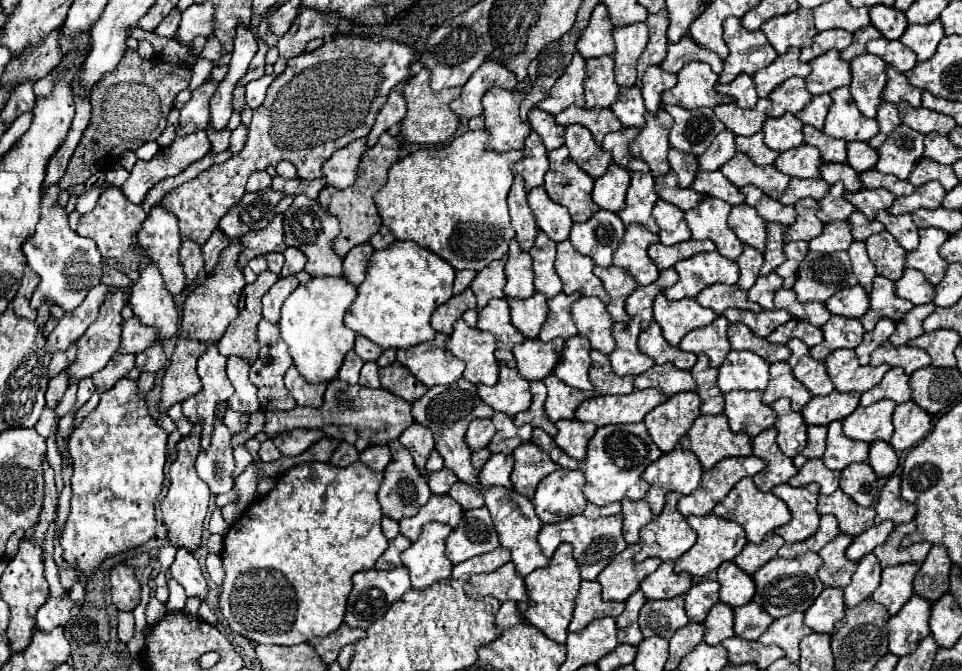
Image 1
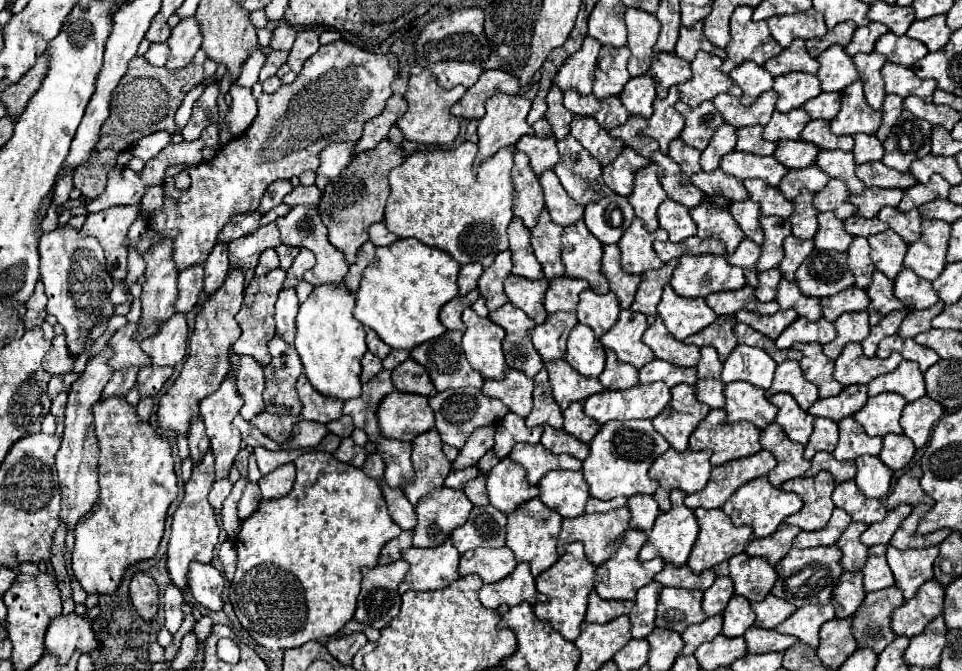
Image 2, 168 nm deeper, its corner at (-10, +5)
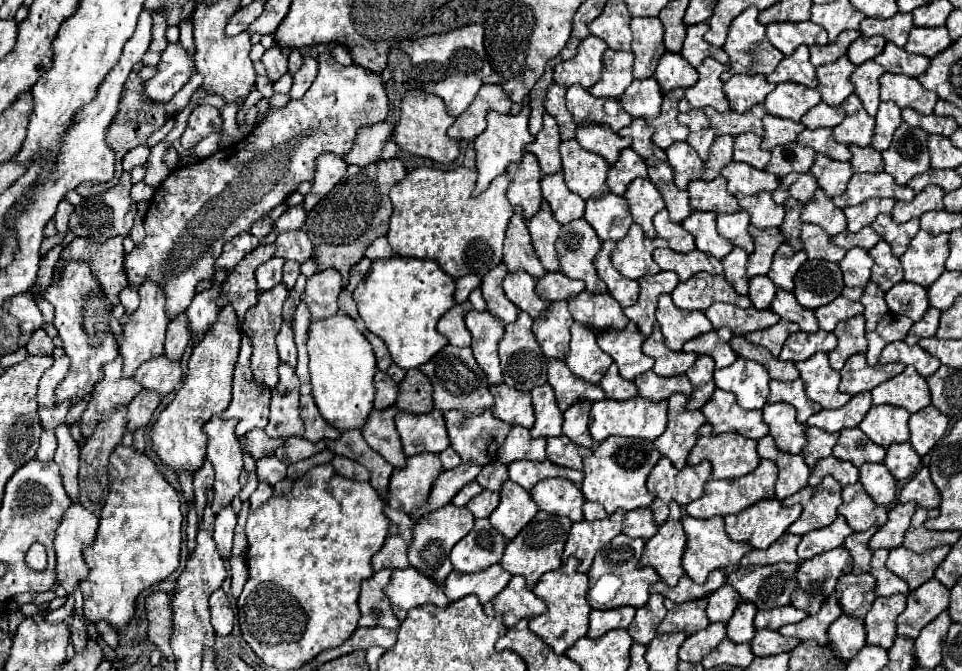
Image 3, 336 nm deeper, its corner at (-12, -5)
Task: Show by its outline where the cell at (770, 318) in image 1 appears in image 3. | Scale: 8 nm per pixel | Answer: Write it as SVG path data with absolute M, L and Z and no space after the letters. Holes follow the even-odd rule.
M778 321L772 327L766 327L762 331L752 331L750 335L746 335L746 339L754 345L762 345L766 347L774 357L780 355L780 349L784 345L784 341L788 339L790 333L800 331L798 323L790 323L790 321Z

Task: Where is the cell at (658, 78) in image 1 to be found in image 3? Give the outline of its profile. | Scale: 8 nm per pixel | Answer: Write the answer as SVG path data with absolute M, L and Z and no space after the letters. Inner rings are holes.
M664 53L656 67L654 77L656 77L662 93L670 93L678 87L686 89L698 81L696 69L690 67L690 63L684 61L682 55L678 55L678 53Z

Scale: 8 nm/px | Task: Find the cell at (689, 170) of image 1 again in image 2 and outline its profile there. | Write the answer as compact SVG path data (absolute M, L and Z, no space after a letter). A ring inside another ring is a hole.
M674 139L674 141L672 141L668 155L680 165L684 179L688 179L690 175L702 171L702 169L700 169L700 151L684 145L682 139Z

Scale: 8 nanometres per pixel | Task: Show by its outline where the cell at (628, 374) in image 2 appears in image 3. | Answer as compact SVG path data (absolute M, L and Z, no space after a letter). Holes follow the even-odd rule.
M614 363L608 367L606 375L602 377L600 387L608 399L616 399L616 401L628 401L638 395L636 385L628 379L622 379L622 375L618 373L618 367L614 367Z

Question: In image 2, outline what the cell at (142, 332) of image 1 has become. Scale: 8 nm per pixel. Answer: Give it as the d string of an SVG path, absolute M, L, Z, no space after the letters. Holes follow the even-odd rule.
M126 323L122 329L118 329L110 337L108 347L112 349L112 357L110 357L108 365L112 371L150 365L148 357L144 357L144 351L140 349L140 345L136 341L132 341L132 333L136 333L136 323Z

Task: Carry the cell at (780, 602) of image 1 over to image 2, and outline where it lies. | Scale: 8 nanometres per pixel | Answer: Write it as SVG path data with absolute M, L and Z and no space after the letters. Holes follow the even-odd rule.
M832 545L832 547L814 547L814 549L796 549L796 547L792 547L788 551L788 555L784 559L780 559L780 563L776 565L778 581L772 589L772 593L780 599L786 599L788 603L792 603L796 607L816 605L816 603L824 605L832 597L832 589L834 589L838 577L842 575L840 559L842 559L842 553L840 553L840 549L836 549L836 545Z

